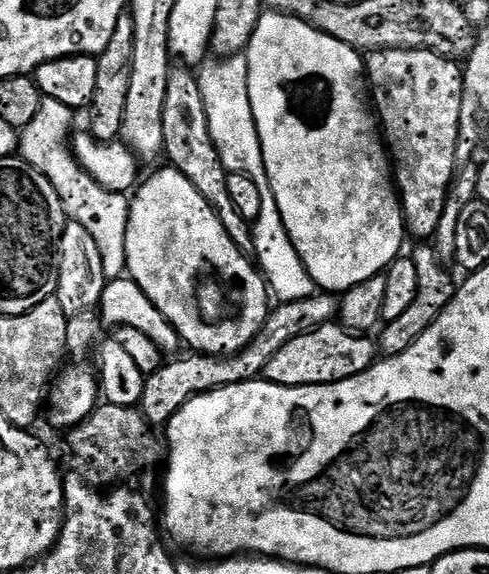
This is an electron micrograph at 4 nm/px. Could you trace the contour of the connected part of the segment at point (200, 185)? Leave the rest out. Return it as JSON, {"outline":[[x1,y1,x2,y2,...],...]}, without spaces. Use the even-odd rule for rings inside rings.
{"outline":[[177,65,169,72,167,81,167,101,163,101,163,137,165,138,164,158,211,205,211,209,223,221,223,229,227,229,227,237,235,243,245,255,255,256,253,233,250,220,235,207,231,194,228,193,228,177,230,172,223,165,219,153,215,149,215,141,211,137,211,129,207,125,207,113,203,105,203,95,198,76,192,70]]}

